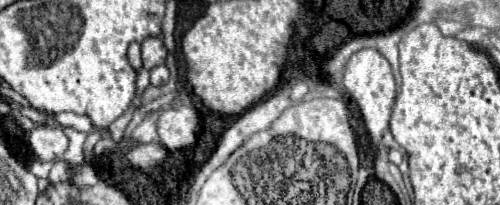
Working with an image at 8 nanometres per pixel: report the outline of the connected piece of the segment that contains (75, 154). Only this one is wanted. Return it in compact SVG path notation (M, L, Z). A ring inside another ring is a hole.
M66 128L66 136L70 138L70 146L66 150L66 158L72 164L80 164L84 160L84 140L86 140L86 132L78 132L74 128Z

